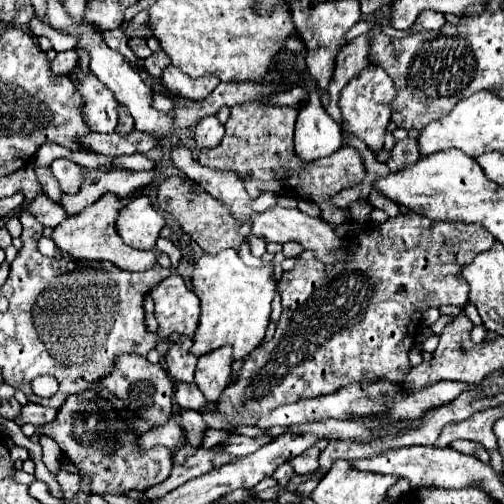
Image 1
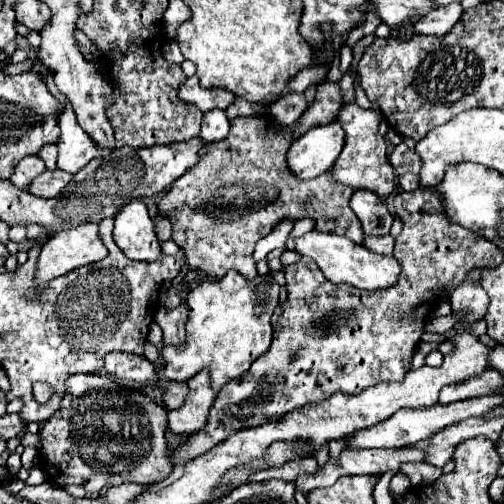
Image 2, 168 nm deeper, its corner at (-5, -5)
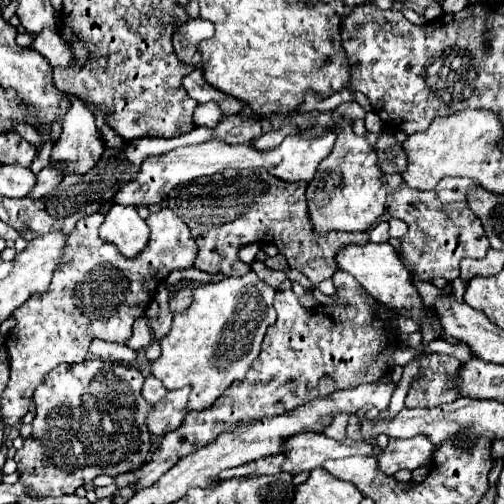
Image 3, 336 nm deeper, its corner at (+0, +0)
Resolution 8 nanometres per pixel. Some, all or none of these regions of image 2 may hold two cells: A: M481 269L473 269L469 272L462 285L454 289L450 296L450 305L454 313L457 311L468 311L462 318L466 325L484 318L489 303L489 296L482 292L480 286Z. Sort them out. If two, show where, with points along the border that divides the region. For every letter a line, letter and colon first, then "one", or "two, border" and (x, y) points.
A: one

